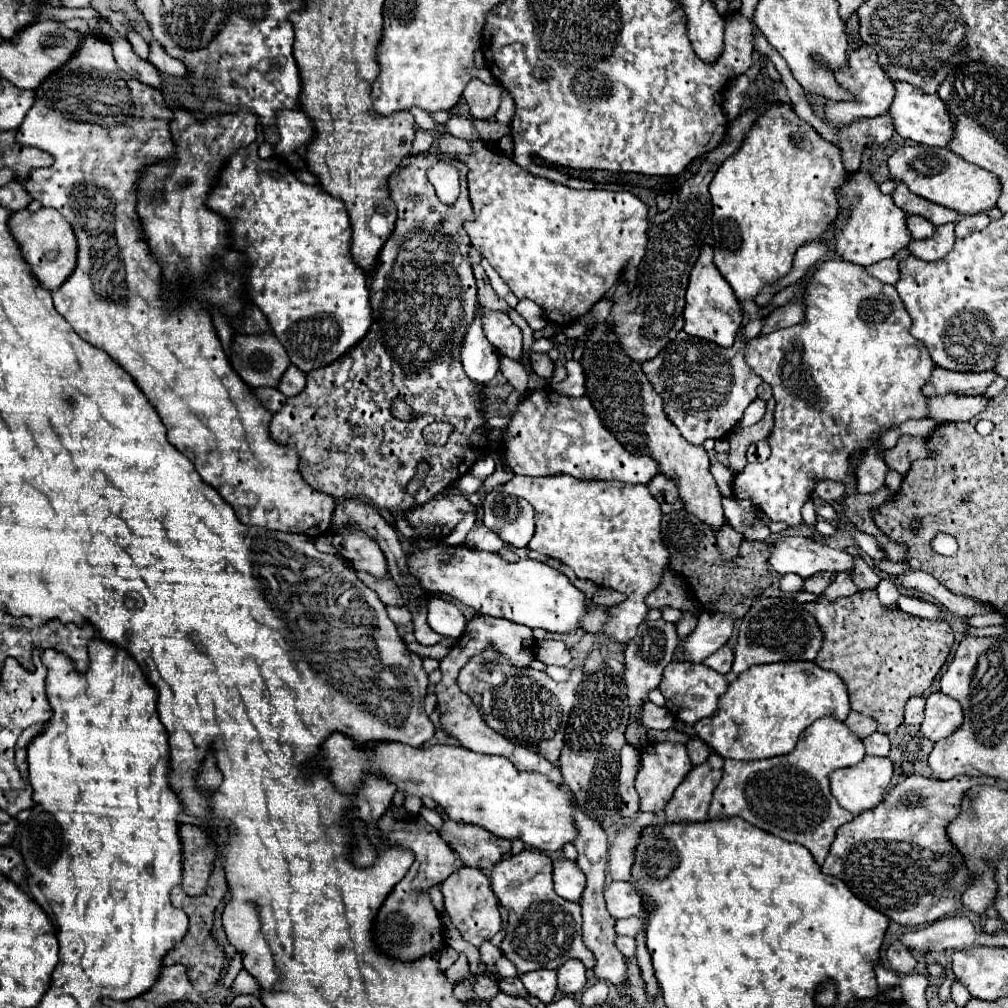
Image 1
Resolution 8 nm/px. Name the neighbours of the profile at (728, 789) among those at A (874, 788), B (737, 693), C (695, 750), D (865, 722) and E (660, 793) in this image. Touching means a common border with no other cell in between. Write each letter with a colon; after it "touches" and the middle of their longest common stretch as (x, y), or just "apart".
A: touches (830, 788)
B: touches (794, 746)
C: apart
D: touches (852, 731)
E: apart

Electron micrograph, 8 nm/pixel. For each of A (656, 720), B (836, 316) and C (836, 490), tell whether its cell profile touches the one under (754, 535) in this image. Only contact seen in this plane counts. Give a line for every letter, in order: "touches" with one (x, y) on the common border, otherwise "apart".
A: apart
B: touches (750, 501)
C: apart

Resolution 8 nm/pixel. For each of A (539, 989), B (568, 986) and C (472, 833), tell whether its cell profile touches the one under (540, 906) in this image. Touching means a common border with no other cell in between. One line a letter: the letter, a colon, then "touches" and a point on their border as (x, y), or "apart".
A: touches (538, 969)
B: touches (573, 958)
C: touches (496, 862)

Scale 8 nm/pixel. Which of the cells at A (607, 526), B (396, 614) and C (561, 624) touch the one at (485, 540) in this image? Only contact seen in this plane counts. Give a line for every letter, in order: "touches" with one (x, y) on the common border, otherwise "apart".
A: apart
B: apart
C: touches (478, 549)

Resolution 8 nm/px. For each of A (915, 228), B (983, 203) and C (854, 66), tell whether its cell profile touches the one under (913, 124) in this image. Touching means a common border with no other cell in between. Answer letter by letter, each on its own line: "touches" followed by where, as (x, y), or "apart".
A: apart
B: touches (932, 146)
C: touches (894, 96)

